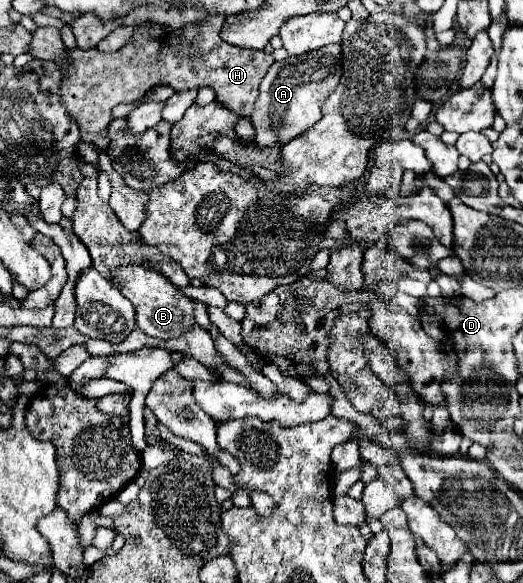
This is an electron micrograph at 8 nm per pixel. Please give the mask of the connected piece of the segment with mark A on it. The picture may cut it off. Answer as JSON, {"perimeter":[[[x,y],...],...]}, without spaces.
{"perimeter":[[[327,45],[303,55],[291,55],[281,63],[273,63],[259,87],[251,123],[255,127],[255,145],[259,149],[285,145],[303,135],[321,119],[321,105],[335,91],[341,77],[341,47]]]}

